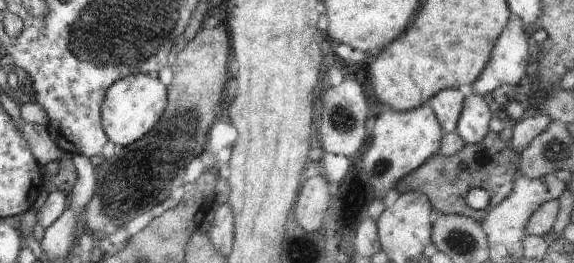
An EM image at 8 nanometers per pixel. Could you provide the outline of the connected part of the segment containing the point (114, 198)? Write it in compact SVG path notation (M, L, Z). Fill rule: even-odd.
M225 23L212 29L201 29L195 39L185 44L171 66L172 83L167 87L167 106L160 121L138 141L126 147L117 147L117 152L105 158L95 169L95 192L83 214L86 225L92 229L95 236L125 226L138 215L162 203L169 197L172 187L184 185L182 179L186 164L207 149L210 125L216 119L216 105L220 103L220 99L224 99L226 82L233 74L231 55L231 37Z

